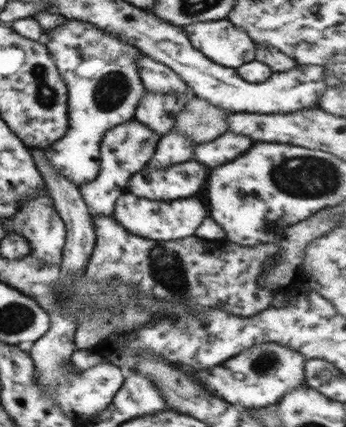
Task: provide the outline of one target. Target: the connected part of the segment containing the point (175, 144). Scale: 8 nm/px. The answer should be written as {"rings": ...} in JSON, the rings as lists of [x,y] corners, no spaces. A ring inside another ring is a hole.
{"rings":[[[177,131],[161,136],[156,146],[152,159],[146,166],[152,169],[166,169],[171,165],[184,163],[193,159],[193,151],[196,143]]]}

